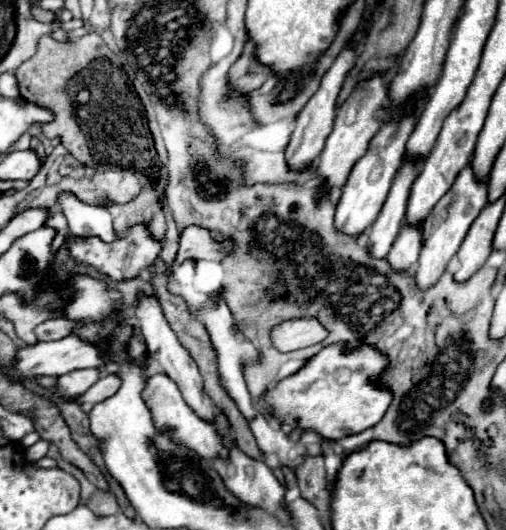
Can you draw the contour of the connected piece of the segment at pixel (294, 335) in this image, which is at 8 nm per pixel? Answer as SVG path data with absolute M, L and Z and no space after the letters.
M317 316L285 320L271 328L271 342L279 352L291 352L305 346L313 346L327 338L327 328Z

